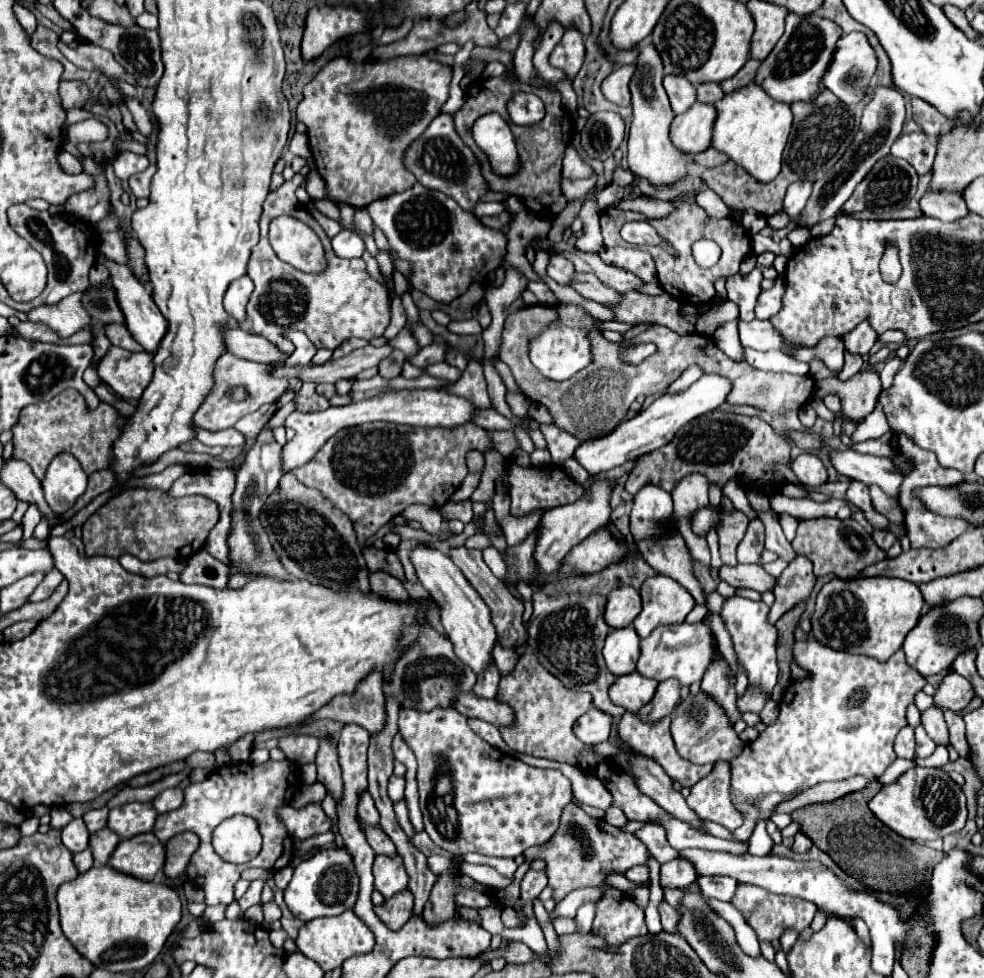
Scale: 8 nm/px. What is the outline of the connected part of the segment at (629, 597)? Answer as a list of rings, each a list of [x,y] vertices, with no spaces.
[[[622,586],[616,588],[608,594],[608,604],[606,604],[606,622],[612,628],[624,628],[632,624],[636,614],[642,610],[642,598],[640,592],[632,586]]]

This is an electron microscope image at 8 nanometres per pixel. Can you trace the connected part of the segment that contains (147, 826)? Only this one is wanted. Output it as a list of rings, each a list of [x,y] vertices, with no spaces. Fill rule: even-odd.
[[[130,802],[110,810],[108,828],[120,838],[132,838],[138,834],[151,832],[156,822],[156,808],[152,802]]]

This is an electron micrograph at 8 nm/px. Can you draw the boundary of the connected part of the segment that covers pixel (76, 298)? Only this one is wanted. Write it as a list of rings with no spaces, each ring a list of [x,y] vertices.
[[[76,292],[54,306],[40,306],[28,312],[30,322],[44,322],[62,338],[70,338],[74,332],[90,324],[90,314],[82,304],[82,292]]]

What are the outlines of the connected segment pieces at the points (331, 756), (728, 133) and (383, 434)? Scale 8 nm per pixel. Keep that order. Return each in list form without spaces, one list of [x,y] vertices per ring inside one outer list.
[[[320,738],[316,766],[318,766],[318,782],[326,786],[326,792],[338,804],[338,798],[342,798],[342,774],[340,774],[340,766],[338,766],[336,748],[326,738]]]
[[[750,82],[750,86],[744,86],[734,94],[726,94],[716,104],[716,110],[718,110],[718,118],[714,124],[712,146],[728,154],[728,158],[734,160],[738,166],[746,168],[758,182],[774,180],[780,172],[782,152],[786,148],[794,120],[790,112],[790,104],[770,98],[758,84]]]
[[[372,422],[372,424],[346,428],[334,434],[318,450],[314,460],[294,470],[294,474],[298,476],[300,482],[320,490],[338,510],[348,514],[348,518],[354,522],[358,542],[364,544],[384,524],[388,524],[390,518],[402,514],[412,504],[442,508],[466,478],[466,454],[470,450],[480,450],[484,454],[492,448],[494,444],[488,432],[476,424],[466,424],[458,428],[414,428],[414,426],[400,426],[392,422]]]

